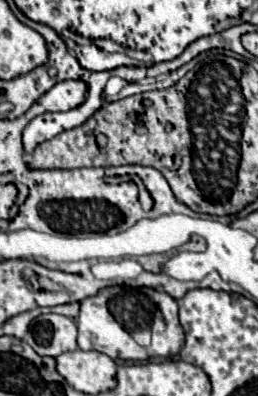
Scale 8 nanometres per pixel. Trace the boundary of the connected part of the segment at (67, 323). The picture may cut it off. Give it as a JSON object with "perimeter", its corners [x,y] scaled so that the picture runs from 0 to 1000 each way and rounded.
{"perimeter":[[[171,790],[116,816],[93,861],[132,876],[147,896],[225,902],[240,886],[287,886],[302,876],[295,846],[302,836],[287,806],[217,790]]]}

